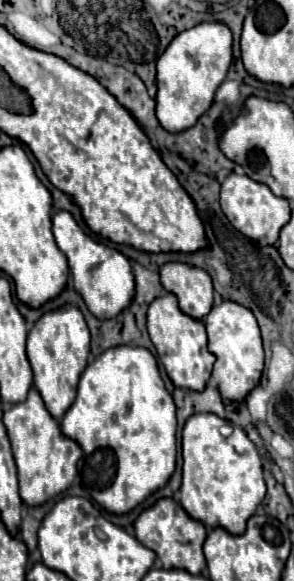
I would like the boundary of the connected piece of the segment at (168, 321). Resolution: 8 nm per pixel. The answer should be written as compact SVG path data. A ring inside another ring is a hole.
M166 293L162 297L156 297L148 309L148 335L156 347L156 353L172 379L176 387L186 387L186 389L196 389L202 391L206 387L206 381L210 379L212 365L214 365L214 355L208 351L208 337L206 337L206 327L200 319L194 319L186 315L178 307L178 299L172 293Z

